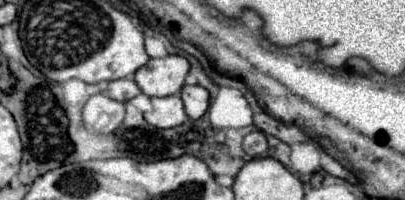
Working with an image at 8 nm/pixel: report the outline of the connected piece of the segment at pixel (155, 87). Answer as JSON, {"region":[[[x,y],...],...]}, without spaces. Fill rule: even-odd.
{"region":[[[184,56],[152,58],[134,74],[134,80],[146,96],[172,96],[182,90],[188,70],[190,62]]]}

